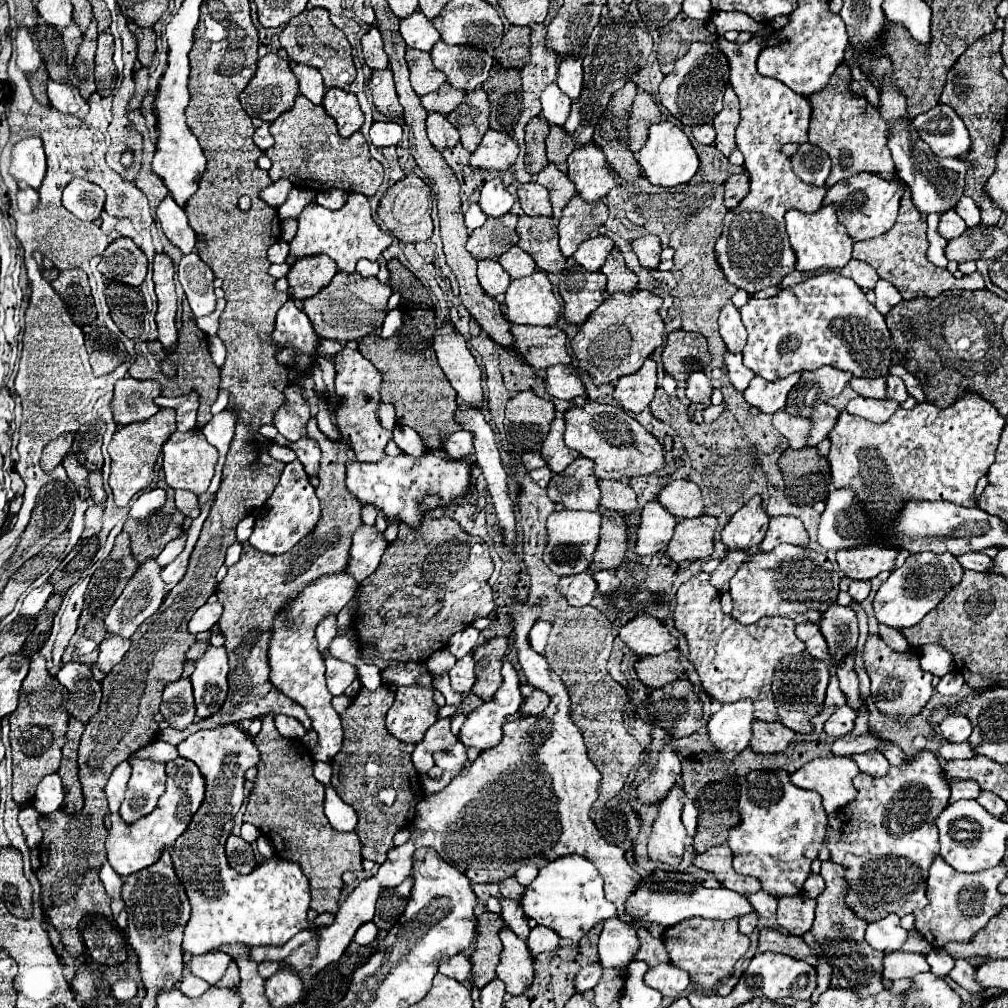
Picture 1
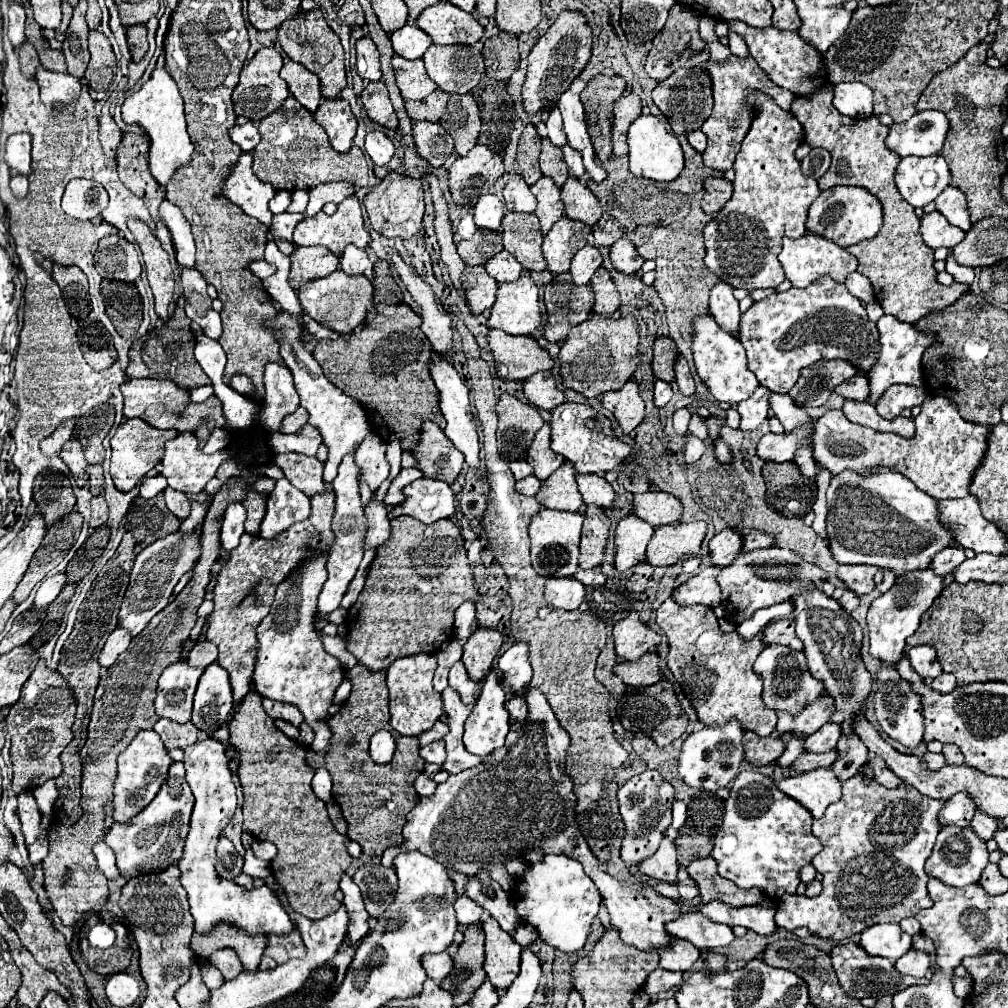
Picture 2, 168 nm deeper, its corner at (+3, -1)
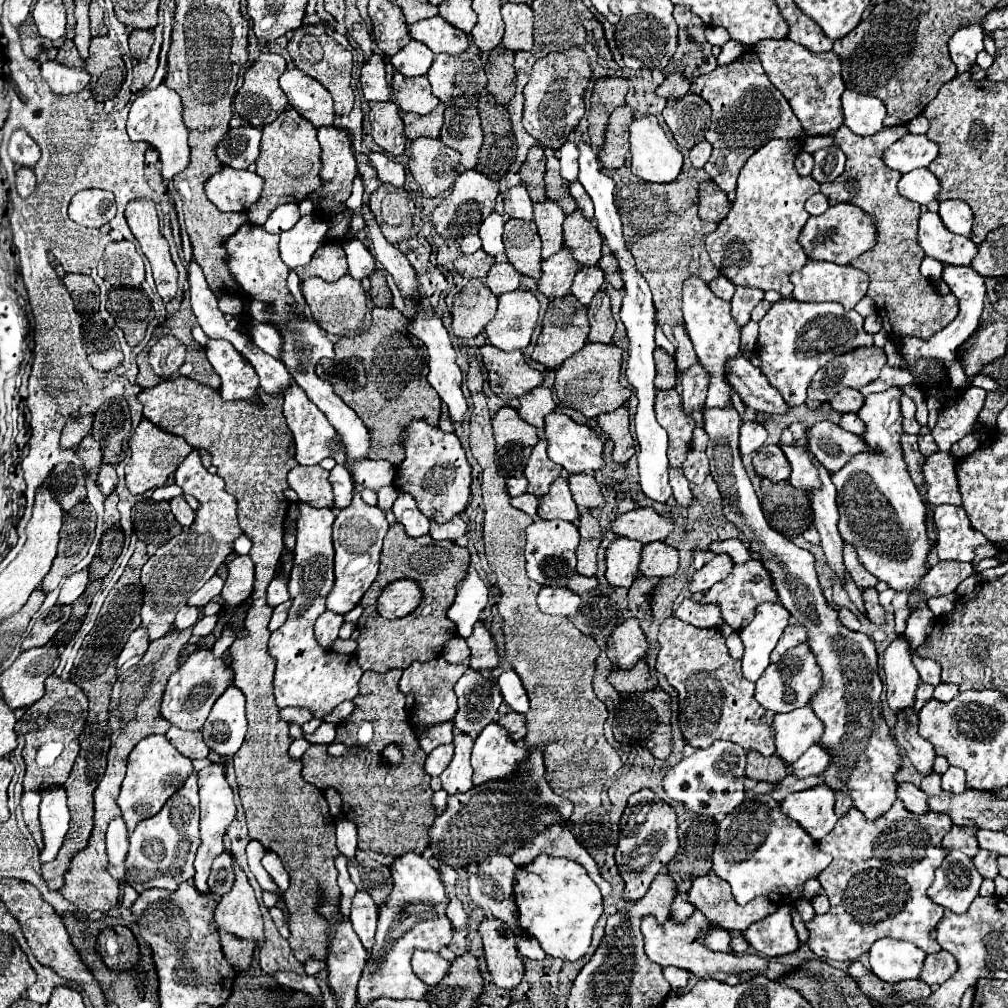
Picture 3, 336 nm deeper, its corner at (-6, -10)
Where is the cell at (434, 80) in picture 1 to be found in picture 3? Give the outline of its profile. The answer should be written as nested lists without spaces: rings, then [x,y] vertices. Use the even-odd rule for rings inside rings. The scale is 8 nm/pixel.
[[[395,73],[391,81],[391,89],[395,95],[397,107],[405,113],[427,115],[439,105],[437,97],[433,97],[429,89],[429,81],[425,75],[411,79],[411,77],[401,77],[399,73]]]

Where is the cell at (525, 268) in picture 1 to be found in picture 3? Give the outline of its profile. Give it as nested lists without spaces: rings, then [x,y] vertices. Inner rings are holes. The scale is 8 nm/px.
[[[495,263],[485,277],[485,285],[497,297],[503,293],[515,291],[519,287],[519,281],[521,281],[521,275],[509,263]]]

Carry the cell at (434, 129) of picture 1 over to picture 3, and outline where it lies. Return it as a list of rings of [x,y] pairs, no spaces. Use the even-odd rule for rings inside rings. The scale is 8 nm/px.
[[[421,137],[411,143],[411,153],[409,153],[409,171],[417,185],[421,187],[423,197],[437,197],[439,193],[447,191],[453,181],[455,181],[455,167],[459,165],[459,153],[443,145],[439,139],[429,139]]]

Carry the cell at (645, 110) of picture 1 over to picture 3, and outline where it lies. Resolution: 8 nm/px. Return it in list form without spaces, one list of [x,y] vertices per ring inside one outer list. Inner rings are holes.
[[[623,105],[617,107],[605,131],[605,143],[599,151],[599,163],[603,169],[619,169],[625,163],[625,155],[629,153],[629,121],[633,121],[633,109]]]

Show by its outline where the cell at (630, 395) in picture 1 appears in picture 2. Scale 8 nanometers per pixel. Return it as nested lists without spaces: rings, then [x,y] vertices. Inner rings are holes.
[[[628,380],[624,388],[610,390],[600,396],[602,406],[610,410],[622,424],[624,434],[630,434],[644,418],[644,400],[640,398],[640,382]]]

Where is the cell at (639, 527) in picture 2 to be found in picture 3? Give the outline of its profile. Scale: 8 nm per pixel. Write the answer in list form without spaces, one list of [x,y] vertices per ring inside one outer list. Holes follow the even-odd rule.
[[[617,537],[605,551],[605,579],[613,585],[625,585],[629,581],[625,581],[625,571],[627,569],[635,569],[639,565],[641,559],[641,549],[643,545],[637,541],[629,541],[623,537]]]

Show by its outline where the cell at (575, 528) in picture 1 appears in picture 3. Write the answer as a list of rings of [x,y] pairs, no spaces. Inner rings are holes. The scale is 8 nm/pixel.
[[[535,519],[527,527],[527,545],[525,545],[525,559],[527,559],[527,577],[549,587],[565,587],[569,577],[575,575],[575,549],[577,549],[577,527],[567,521],[543,521]]]

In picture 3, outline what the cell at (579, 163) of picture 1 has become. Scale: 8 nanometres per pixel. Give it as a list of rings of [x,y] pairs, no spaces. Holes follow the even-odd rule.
[[[571,213],[563,223],[563,247],[571,249],[573,259],[581,267],[595,267],[601,259],[601,235],[593,221],[585,221],[581,213]]]

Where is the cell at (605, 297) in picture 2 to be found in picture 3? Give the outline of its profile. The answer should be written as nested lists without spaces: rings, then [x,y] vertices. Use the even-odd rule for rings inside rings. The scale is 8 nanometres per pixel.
[[[597,291],[589,305],[589,343],[611,343],[611,337],[615,333],[615,319],[611,315],[611,305],[609,305],[609,295],[603,291]]]

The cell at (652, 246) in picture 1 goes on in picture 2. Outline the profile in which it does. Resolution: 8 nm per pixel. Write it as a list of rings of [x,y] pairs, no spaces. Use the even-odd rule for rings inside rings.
[[[624,238],[614,242],[614,246],[610,248],[610,258],[614,268],[624,274],[636,274],[644,264],[644,258],[638,254],[636,246]]]

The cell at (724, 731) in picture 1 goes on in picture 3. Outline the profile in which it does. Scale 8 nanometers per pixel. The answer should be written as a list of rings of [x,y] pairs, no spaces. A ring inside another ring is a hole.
[[[715,741],[709,749],[697,749],[691,757],[683,757],[675,767],[671,767],[661,785],[665,793],[681,803],[689,813],[697,815],[727,815],[745,799],[745,757],[747,751],[731,741]]]

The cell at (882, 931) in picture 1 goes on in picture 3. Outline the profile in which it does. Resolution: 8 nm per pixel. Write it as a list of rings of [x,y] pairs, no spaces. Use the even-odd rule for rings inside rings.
[[[881,939],[869,951],[871,971],[885,983],[919,979],[927,953],[911,941]]]

